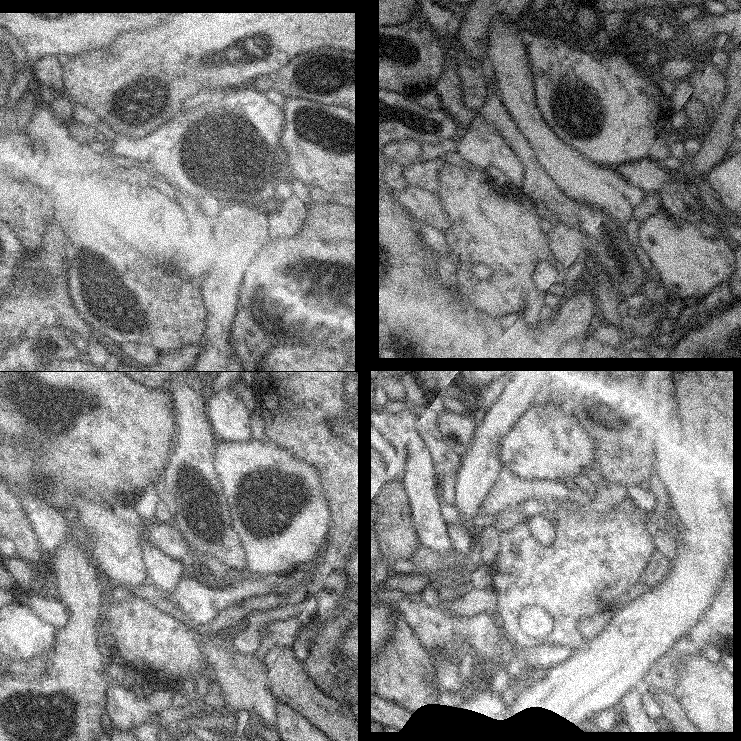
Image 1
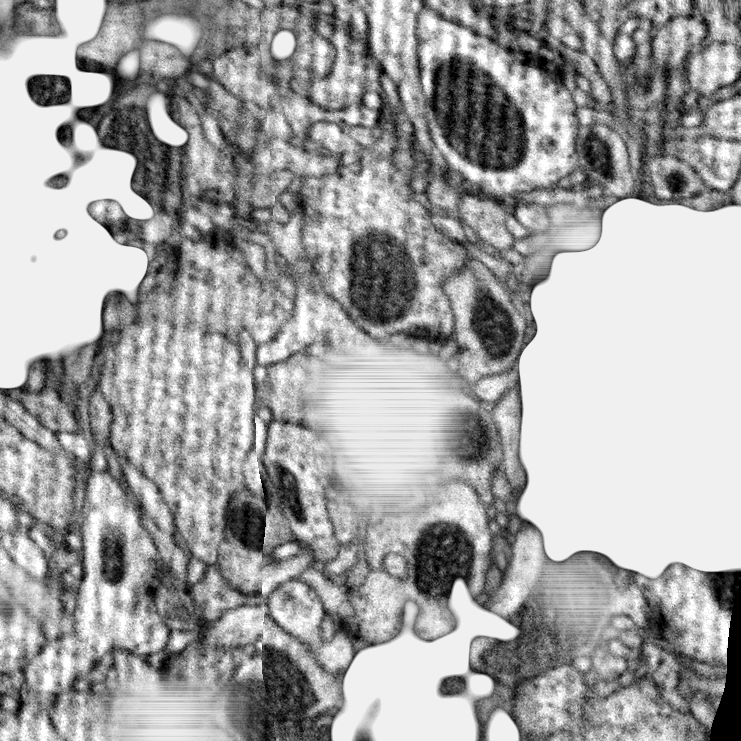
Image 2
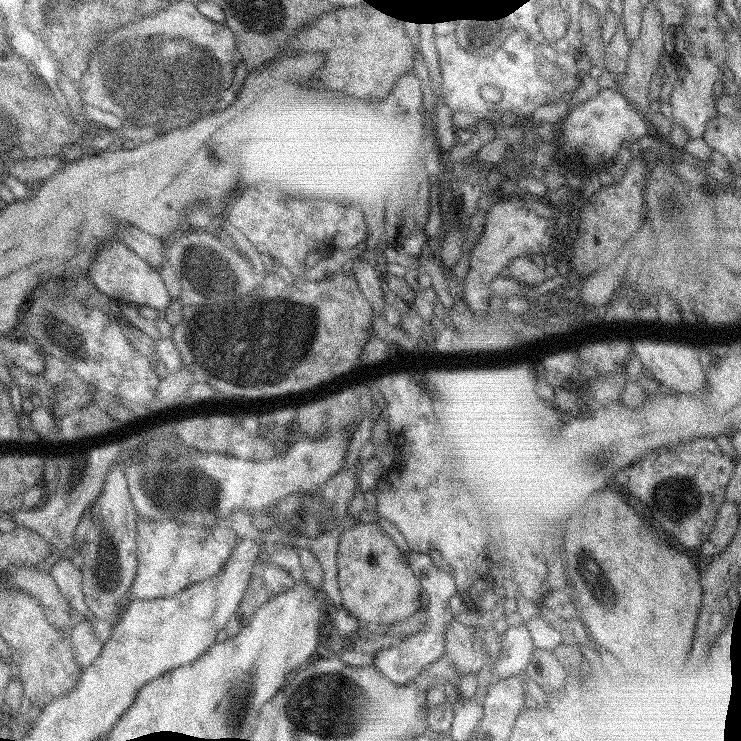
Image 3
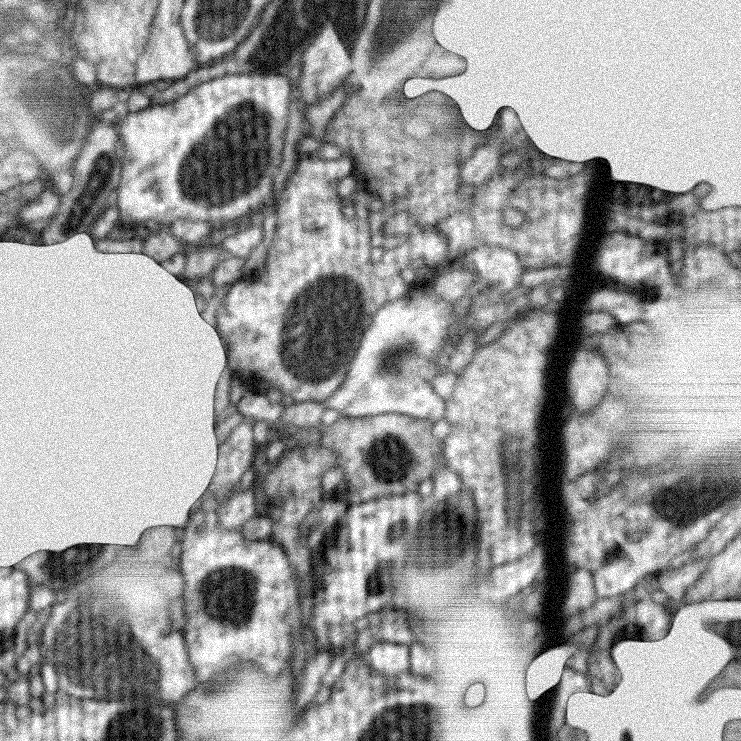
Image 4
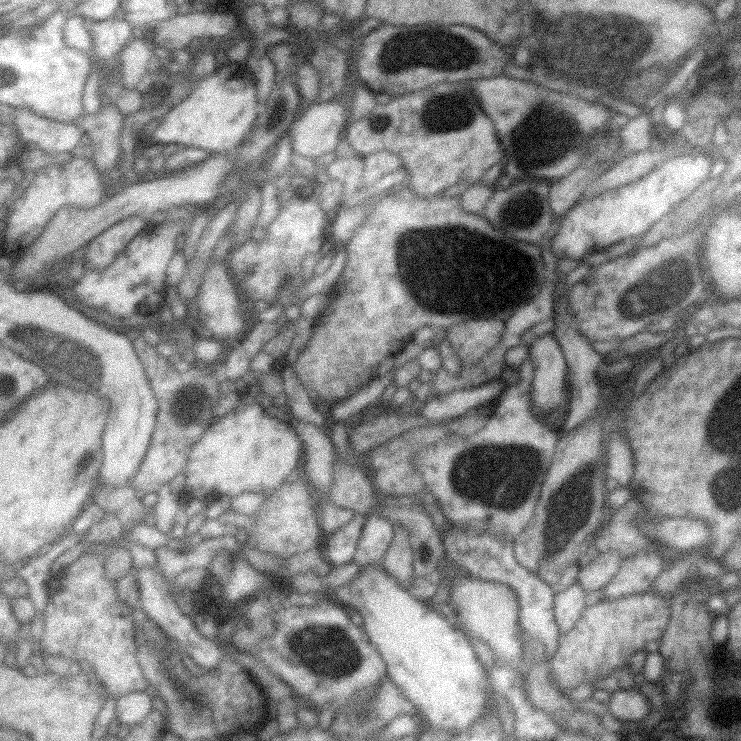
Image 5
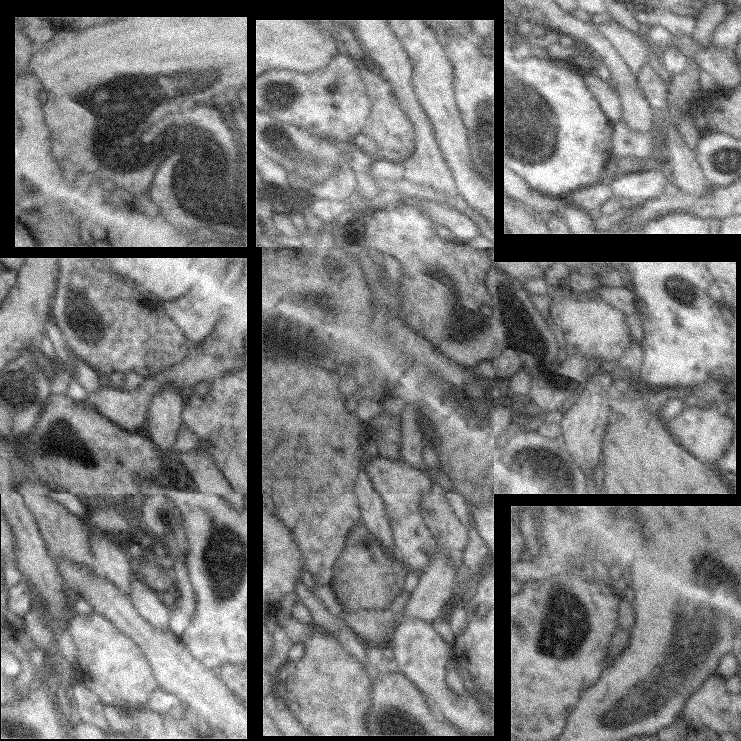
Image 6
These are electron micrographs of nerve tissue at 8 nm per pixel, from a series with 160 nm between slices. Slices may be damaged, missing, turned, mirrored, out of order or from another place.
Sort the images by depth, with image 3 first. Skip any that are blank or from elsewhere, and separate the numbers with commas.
3, 5, 1, 6, 2, 4

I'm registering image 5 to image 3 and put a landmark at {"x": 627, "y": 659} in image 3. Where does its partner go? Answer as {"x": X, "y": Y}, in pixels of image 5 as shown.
{"x": 24, "y": 558}

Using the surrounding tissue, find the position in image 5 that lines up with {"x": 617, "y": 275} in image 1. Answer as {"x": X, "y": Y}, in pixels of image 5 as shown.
{"x": 193, "y": 290}

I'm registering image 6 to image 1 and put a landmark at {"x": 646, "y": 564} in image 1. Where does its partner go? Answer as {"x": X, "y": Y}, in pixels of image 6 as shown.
{"x": 615, "y": 655}

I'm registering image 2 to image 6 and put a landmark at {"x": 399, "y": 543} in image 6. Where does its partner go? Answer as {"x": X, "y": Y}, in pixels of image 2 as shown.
{"x": 285, "y": 498}

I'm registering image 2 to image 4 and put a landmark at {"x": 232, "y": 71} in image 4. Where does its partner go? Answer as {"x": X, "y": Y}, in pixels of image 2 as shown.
{"x": 473, "y": 27}

